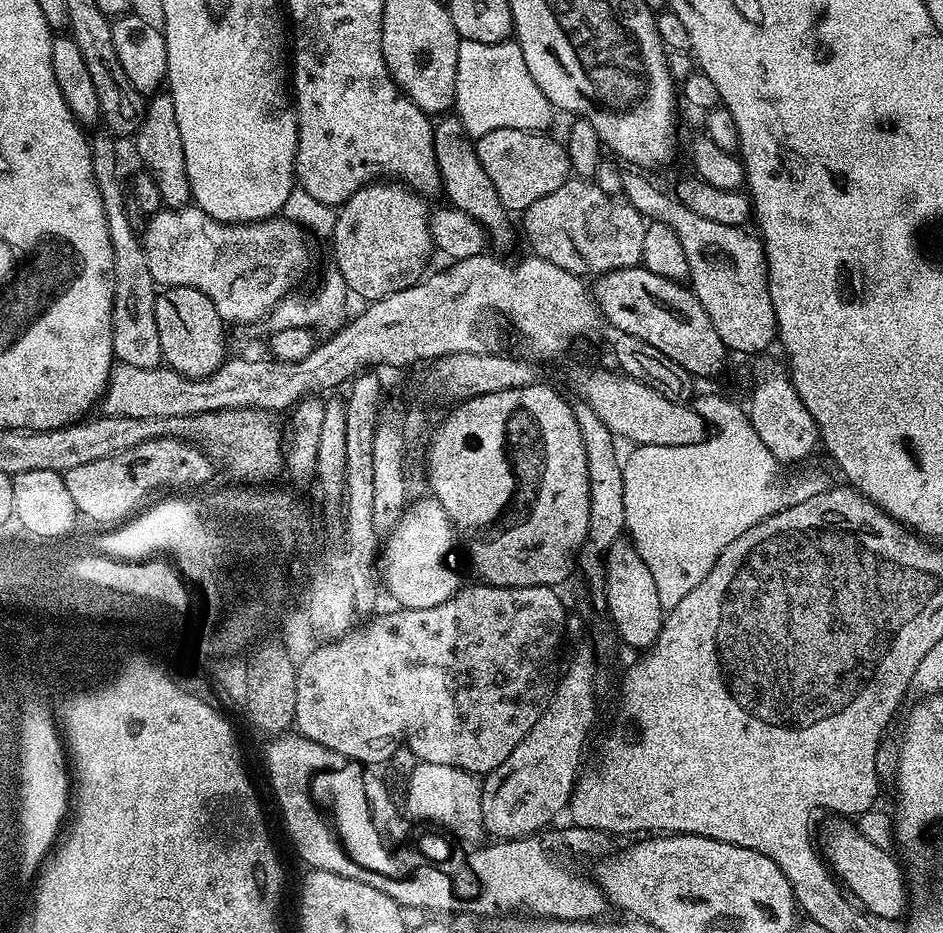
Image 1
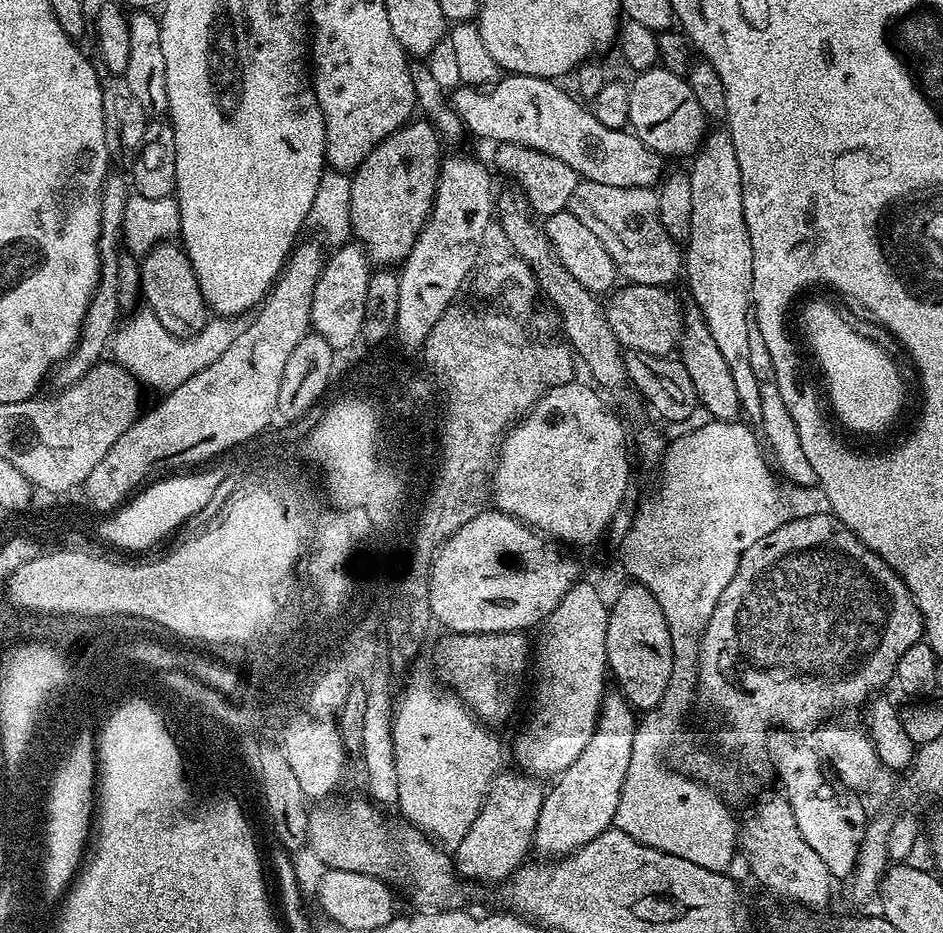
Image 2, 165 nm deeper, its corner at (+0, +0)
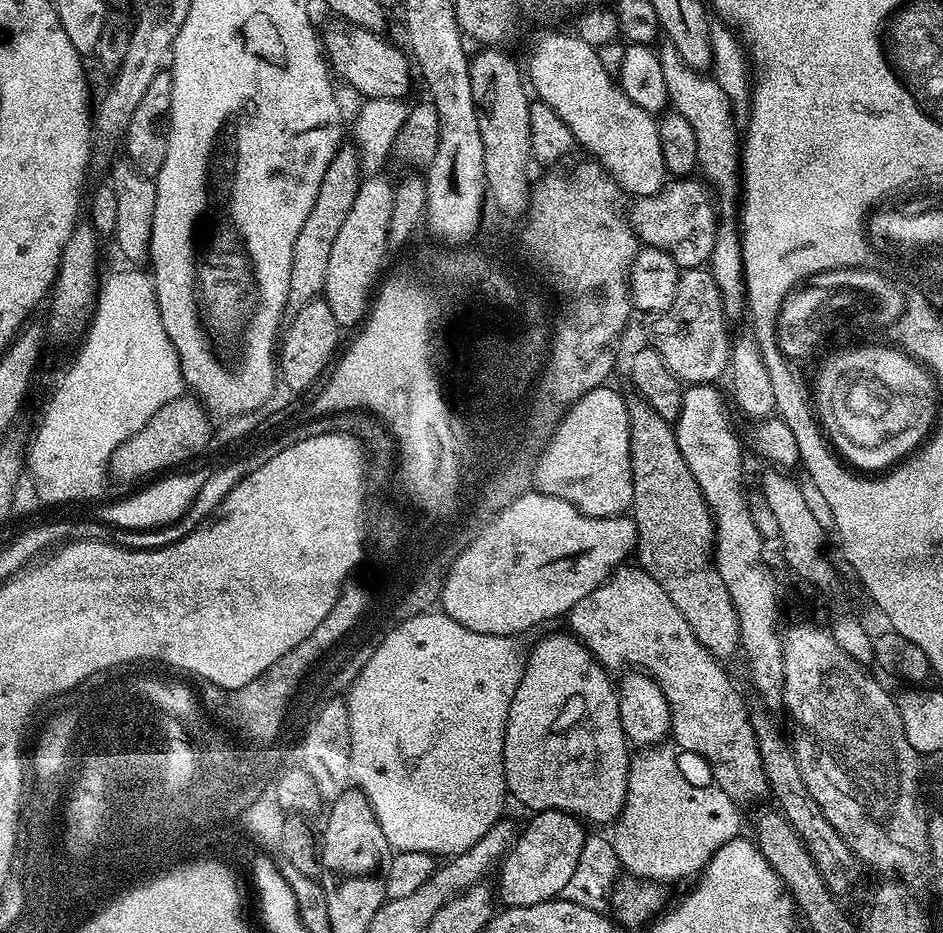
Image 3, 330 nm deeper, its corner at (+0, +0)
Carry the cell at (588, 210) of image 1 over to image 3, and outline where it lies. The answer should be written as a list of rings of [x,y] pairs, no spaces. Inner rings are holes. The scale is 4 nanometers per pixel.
[[[696,178],[681,179],[671,188],[672,185],[657,196],[646,196],[639,201],[639,243],[664,252],[681,270],[707,265],[718,227],[718,220],[712,217],[712,204],[708,201],[709,189]]]

